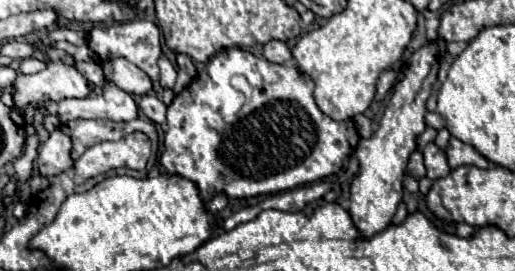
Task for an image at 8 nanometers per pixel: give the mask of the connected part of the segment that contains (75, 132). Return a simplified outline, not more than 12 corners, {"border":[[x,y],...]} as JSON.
{"border":[[71,120],[61,130],[71,138],[71,158],[105,140],[121,140],[133,130],[157,130],[149,120]]}

